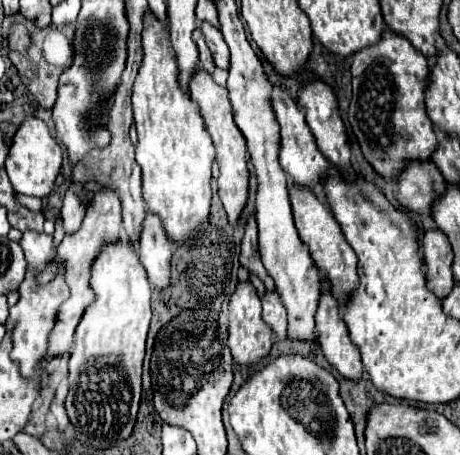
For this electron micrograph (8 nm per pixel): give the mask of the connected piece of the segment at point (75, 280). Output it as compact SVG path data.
M103 187L93 197L79 231L65 235L65 239L61 241L61 245L57 249L59 261L65 263L65 281L71 289L71 297L61 305L57 325L49 337L49 353L53 357L59 357L67 349L73 347L73 337L75 337L75 329L81 321L81 313L85 313L85 309L93 303L93 289L89 289L89 269L93 265L93 257L97 257L97 253L105 245L111 245L113 241L121 241L121 199L117 197L115 189Z

